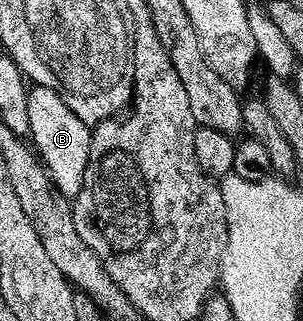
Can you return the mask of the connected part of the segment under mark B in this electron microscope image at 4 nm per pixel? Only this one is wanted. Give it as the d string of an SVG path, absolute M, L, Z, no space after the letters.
M34 85L27 92L26 110L30 128L29 140L50 175L51 185L67 199L80 195L80 187L84 183L84 167L88 165L90 154L91 126L81 121L70 110L68 103L64 103L61 93L43 85Z

